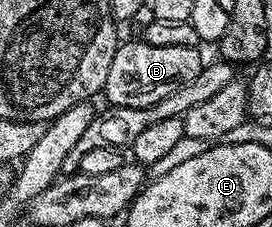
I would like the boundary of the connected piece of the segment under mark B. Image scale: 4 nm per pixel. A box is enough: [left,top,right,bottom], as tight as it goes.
[103,41,205,107]

